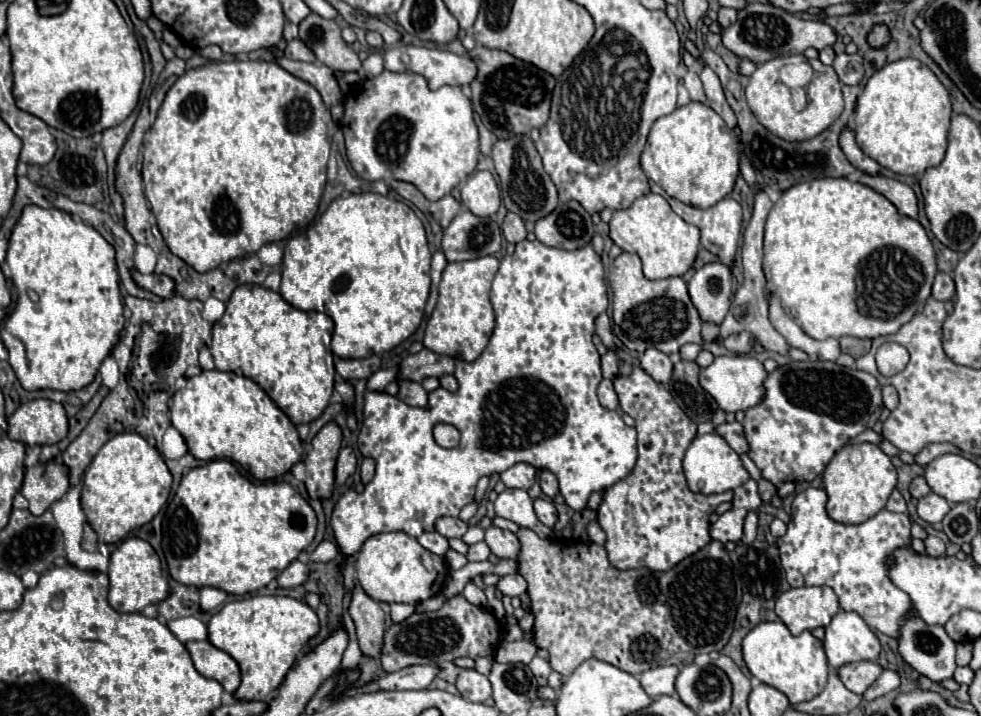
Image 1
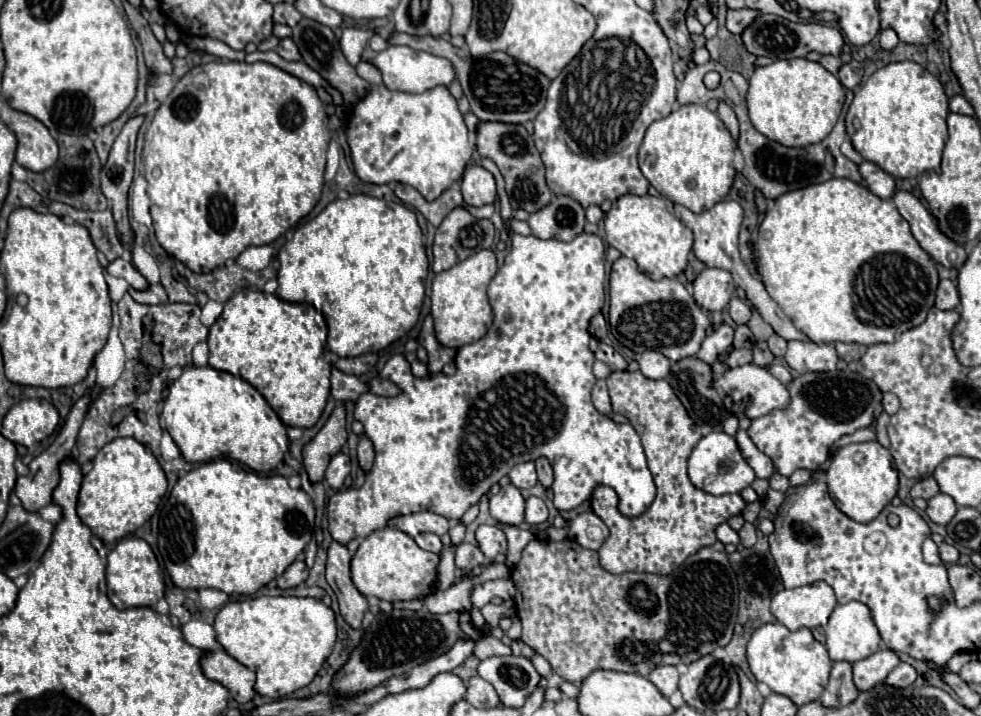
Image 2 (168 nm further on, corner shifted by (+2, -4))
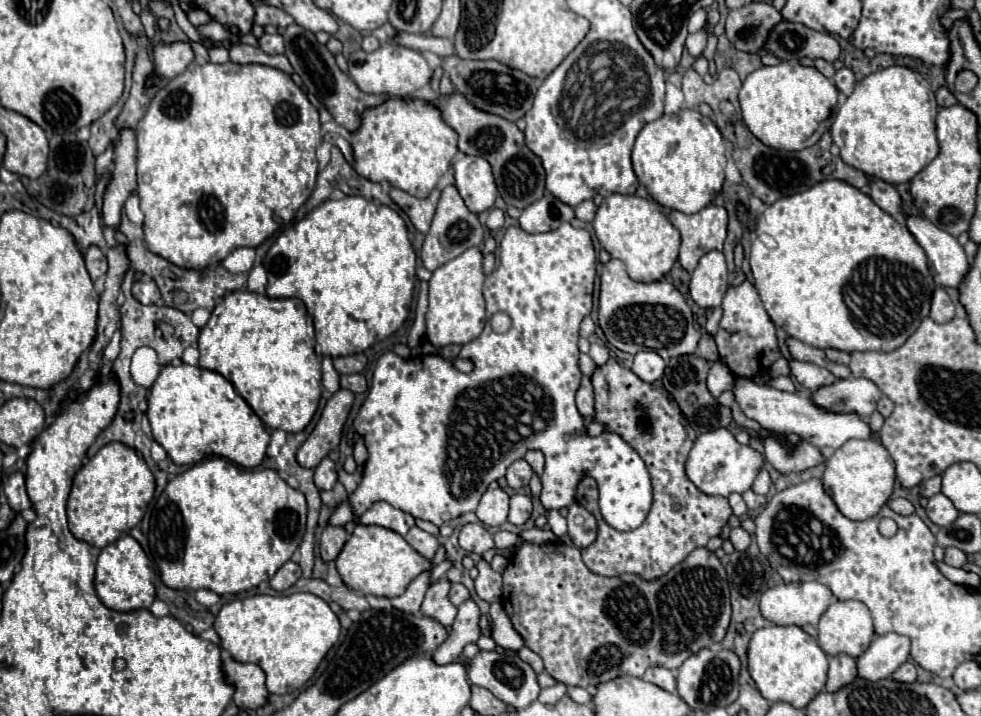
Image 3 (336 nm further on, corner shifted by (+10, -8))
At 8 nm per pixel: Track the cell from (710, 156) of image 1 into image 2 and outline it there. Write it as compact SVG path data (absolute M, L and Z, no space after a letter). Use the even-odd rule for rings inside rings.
M685 104L647 128L639 148L639 168L661 196L691 212L703 212L729 194L735 178L733 154L735 142L719 116L705 106Z

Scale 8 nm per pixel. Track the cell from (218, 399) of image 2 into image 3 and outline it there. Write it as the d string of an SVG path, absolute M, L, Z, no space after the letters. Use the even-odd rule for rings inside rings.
M167 364L161 370L155 384L151 386L147 402L149 402L147 418L151 422L153 438L155 438L155 442L159 442L165 448L167 456L177 466L197 464L201 460L221 456L243 468L255 468L263 462L263 458L267 454L271 434L267 432L267 428L259 420L259 416L251 410L251 406L237 394L235 386L217 372L205 370L199 366L189 366L189 364L179 364L179 366Z

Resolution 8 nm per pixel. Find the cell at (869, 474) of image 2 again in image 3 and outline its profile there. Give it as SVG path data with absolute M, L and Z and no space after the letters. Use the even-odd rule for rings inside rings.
M849 440L837 448L825 464L823 484L829 486L831 498L839 512L849 520L867 520L887 504L895 482L895 464L889 452L875 440Z

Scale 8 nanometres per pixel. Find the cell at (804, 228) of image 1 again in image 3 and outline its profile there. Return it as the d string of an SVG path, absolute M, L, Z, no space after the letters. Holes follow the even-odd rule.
M825 180L825 182L811 186L805 192L779 198L775 204L767 206L765 212L759 216L759 220L755 224L755 236L757 236L757 240L753 240L753 244L751 244L751 256L749 258L751 258L751 272L753 272L755 288L759 290L763 306L765 306L769 318L777 326L781 326L789 336L793 336L793 338L797 338L797 340L801 340L809 346L823 348L823 350L825 348L837 348L837 350L843 350L843 352L855 352L855 350L889 352L889 350L901 346L917 330L921 320L929 314L929 304L931 304L935 282L929 274L925 252L915 242L915 238L911 236L907 226L899 224L891 214L883 212L867 194L853 188L851 184L845 184L843 180Z

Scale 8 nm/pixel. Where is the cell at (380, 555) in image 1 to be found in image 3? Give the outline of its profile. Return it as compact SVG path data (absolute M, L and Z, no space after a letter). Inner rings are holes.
M357 524L351 538L343 546L341 554L335 560L337 572L341 574L345 586L377 598L395 598L401 596L409 582L419 576L425 568L431 568L431 562L415 552L401 534L381 528L381 526L363 526Z

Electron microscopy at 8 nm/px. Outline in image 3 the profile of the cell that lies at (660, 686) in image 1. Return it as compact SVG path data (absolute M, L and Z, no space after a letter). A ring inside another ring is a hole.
M661 666L649 668L649 670L645 672L643 680L645 680L645 682L651 682L651 684L655 684L655 686L667 690L667 692L675 692L675 678L673 678L671 670L667 670L667 668L661 668Z

